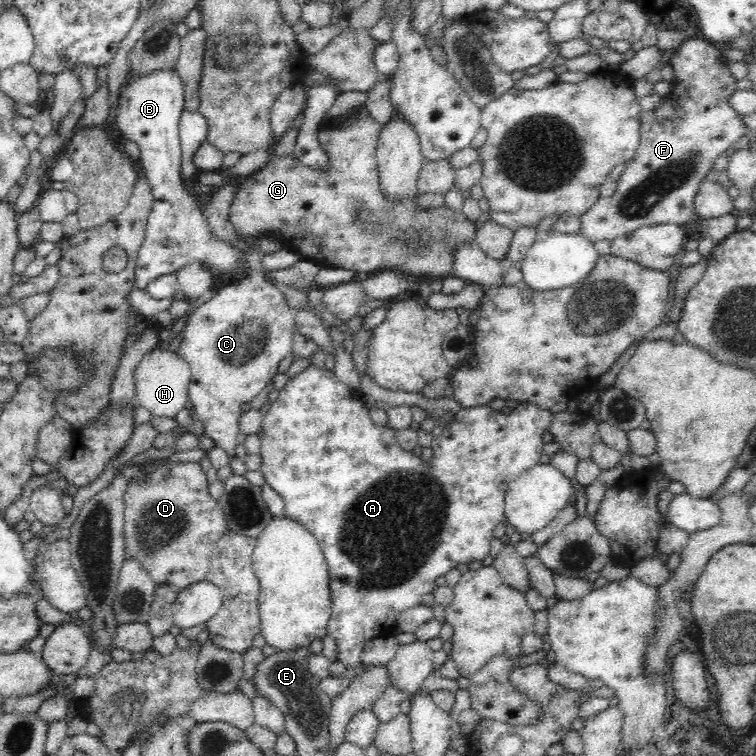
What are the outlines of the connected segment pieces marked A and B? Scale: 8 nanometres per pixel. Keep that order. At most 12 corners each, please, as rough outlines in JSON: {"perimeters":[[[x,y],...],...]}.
{"perimeters":[[[308,364],[263,416],[347,668],[488,556],[548,409],[460,409],[400,449]],[[175,68],[129,72],[115,126],[154,196],[135,268],[194,261],[230,278],[244,259],[184,188]]]}

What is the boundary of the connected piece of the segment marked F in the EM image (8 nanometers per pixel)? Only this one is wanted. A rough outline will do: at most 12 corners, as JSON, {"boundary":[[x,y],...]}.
{"boundary":[[684,38],[673,88],[639,114],[595,244],[682,225],[718,156],[750,134],[720,45]]}

